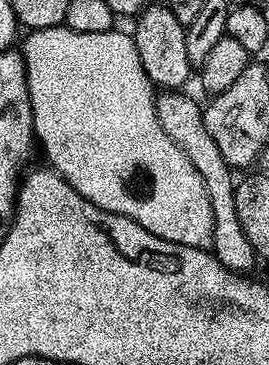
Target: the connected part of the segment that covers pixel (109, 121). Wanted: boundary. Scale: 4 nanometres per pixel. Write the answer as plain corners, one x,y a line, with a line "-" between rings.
66,26
47,27
41,31
32,31
29,39
22,46
24,64
28,74
28,88
30,89
30,105
34,113
34,125
39,146
44,146
44,155
52,170
58,172
86,201
98,205
98,209
106,209
110,213
118,213
122,217
130,217
142,225
154,237
162,237
171,243
186,245
187,247
202,247
205,249
212,246
212,234
214,233
214,213
210,205
210,197
206,193
206,185
202,177
198,177
198,169
190,165
190,157
166,137
166,129
158,125
158,113
156,112
156,95
154,85
149,81
146,69
139,60
139,51
135,47
133,36
126,30
113,29
102,33
78,33

